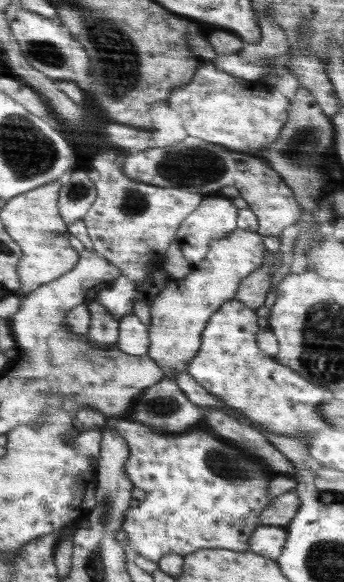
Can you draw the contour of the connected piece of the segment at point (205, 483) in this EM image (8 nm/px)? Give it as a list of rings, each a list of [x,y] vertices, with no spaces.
[[[108,417],[106,419],[106,424],[117,431],[119,435],[124,437],[126,446],[130,452],[129,459],[124,465],[124,470],[128,474],[128,480],[130,483],[138,489],[144,490],[146,492],[146,499],[138,506],[128,508],[124,512],[124,522],[122,522],[122,531],[126,531],[128,535],[128,542],[124,543],[124,548],[130,553],[136,553],[140,557],[144,557],[147,560],[158,563],[158,560],[162,556],[172,552],[178,553],[178,555],[187,556],[199,549],[231,549],[232,551],[246,551],[248,550],[248,538],[252,536],[252,532],[256,530],[260,523],[260,512],[264,508],[271,505],[270,495],[268,495],[268,475],[274,475],[271,473],[262,463],[258,457],[254,457],[250,451],[245,451],[245,449],[240,449],[236,445],[231,445],[228,441],[218,437],[214,433],[206,433],[201,431],[193,431],[192,433],[182,433],[182,434],[158,434],[153,430],[147,429],[146,427],[141,427],[139,424],[134,424],[126,417]]]

